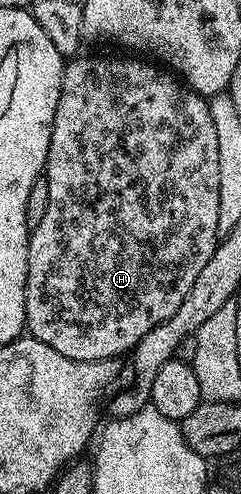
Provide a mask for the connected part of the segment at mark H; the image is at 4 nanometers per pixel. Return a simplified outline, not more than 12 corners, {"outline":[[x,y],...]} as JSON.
{"outline":[[64,67],[27,333],[119,359],[214,256],[209,99]]}

